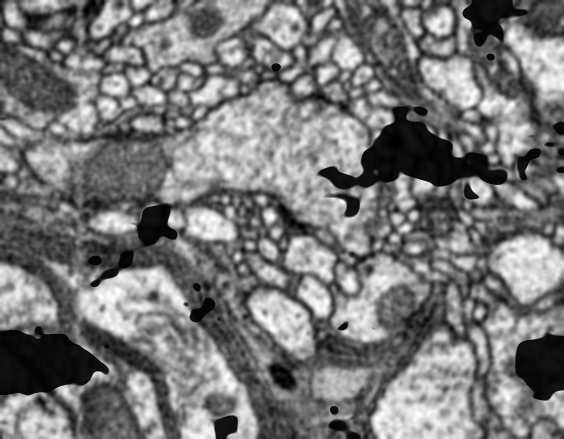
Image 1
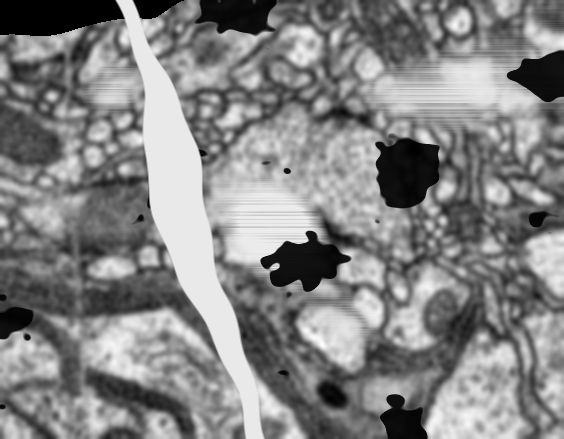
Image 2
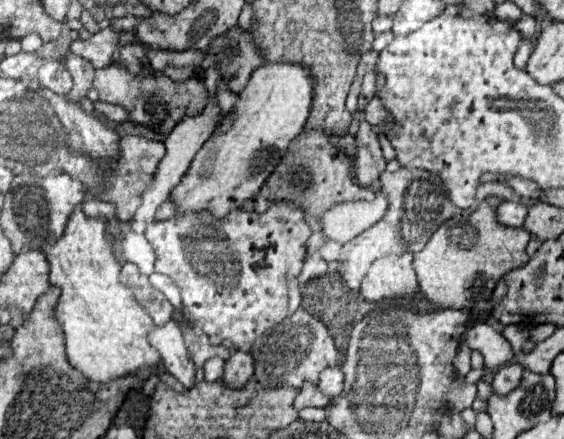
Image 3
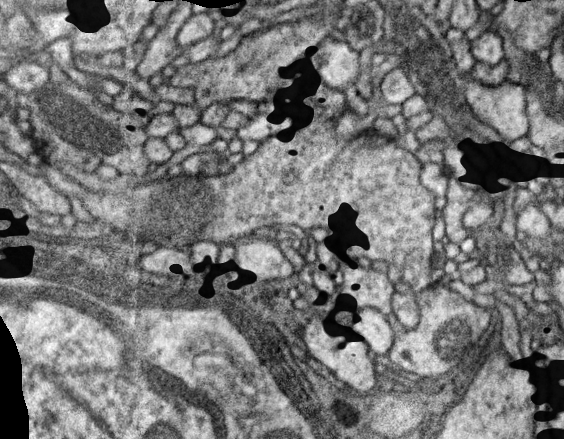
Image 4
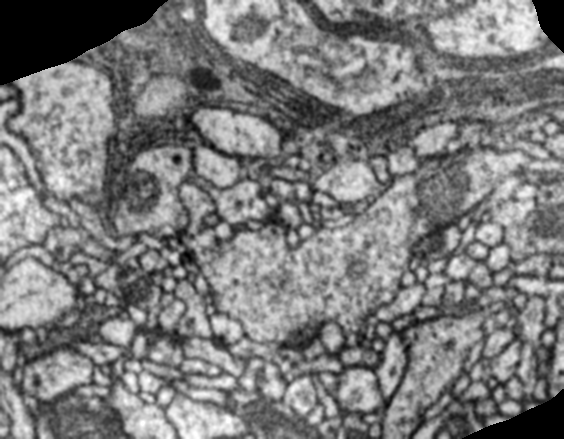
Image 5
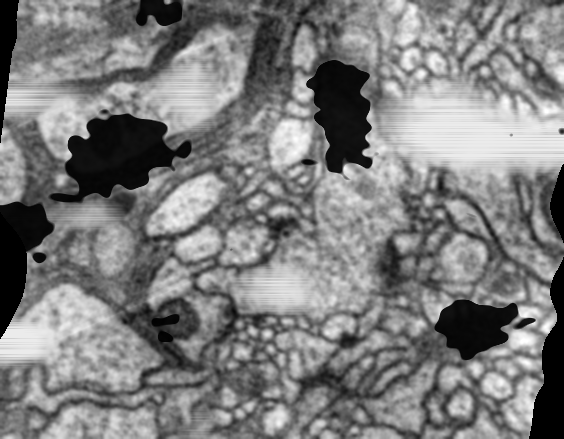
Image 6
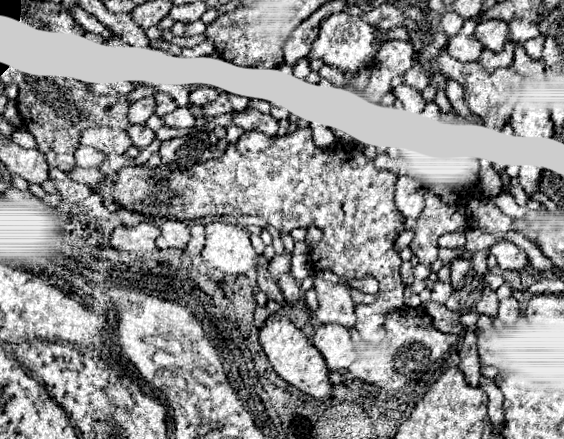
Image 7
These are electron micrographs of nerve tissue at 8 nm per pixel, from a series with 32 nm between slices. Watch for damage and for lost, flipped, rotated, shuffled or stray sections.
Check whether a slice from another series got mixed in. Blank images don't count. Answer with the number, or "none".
3

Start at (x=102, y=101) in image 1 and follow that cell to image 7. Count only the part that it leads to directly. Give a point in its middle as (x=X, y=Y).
(x=143, y=138)

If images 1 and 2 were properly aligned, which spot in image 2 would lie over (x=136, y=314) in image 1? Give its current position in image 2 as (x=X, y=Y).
(x=148, y=356)

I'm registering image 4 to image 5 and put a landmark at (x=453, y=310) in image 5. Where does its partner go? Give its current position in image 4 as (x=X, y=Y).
(x=222, y=98)

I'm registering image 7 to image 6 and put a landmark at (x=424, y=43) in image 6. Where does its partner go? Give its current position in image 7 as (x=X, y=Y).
(x=124, y=122)

